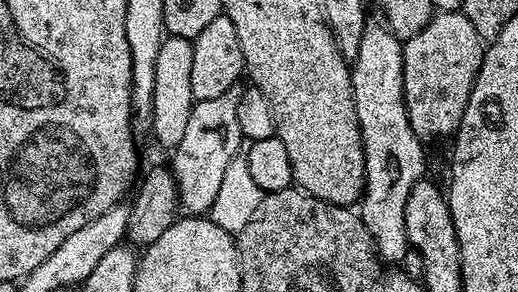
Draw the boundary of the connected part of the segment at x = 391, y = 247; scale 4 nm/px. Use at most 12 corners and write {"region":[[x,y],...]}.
{"region":[[368,23],[350,63],[364,148],[358,212],[400,262],[426,145],[404,106],[401,38]]}

